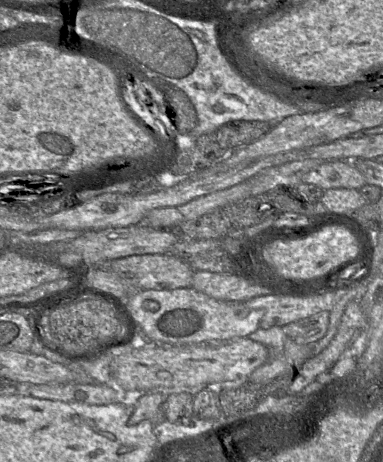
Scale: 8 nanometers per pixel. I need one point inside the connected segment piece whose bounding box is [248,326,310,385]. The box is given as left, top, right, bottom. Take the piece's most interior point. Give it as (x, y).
(286, 356)

